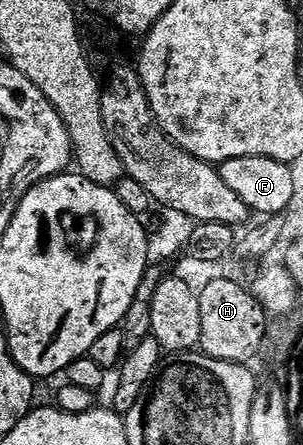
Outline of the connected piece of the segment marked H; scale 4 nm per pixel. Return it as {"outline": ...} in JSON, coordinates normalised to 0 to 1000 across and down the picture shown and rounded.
{"outline":[[[719,622],[686,634],[653,656],[657,701],[663,703],[663,757],[657,780],[667,796],[716,811],[825,818],[861,784],[861,762],[875,751],[888,701],[855,683],[825,652],[762,627]]]}

